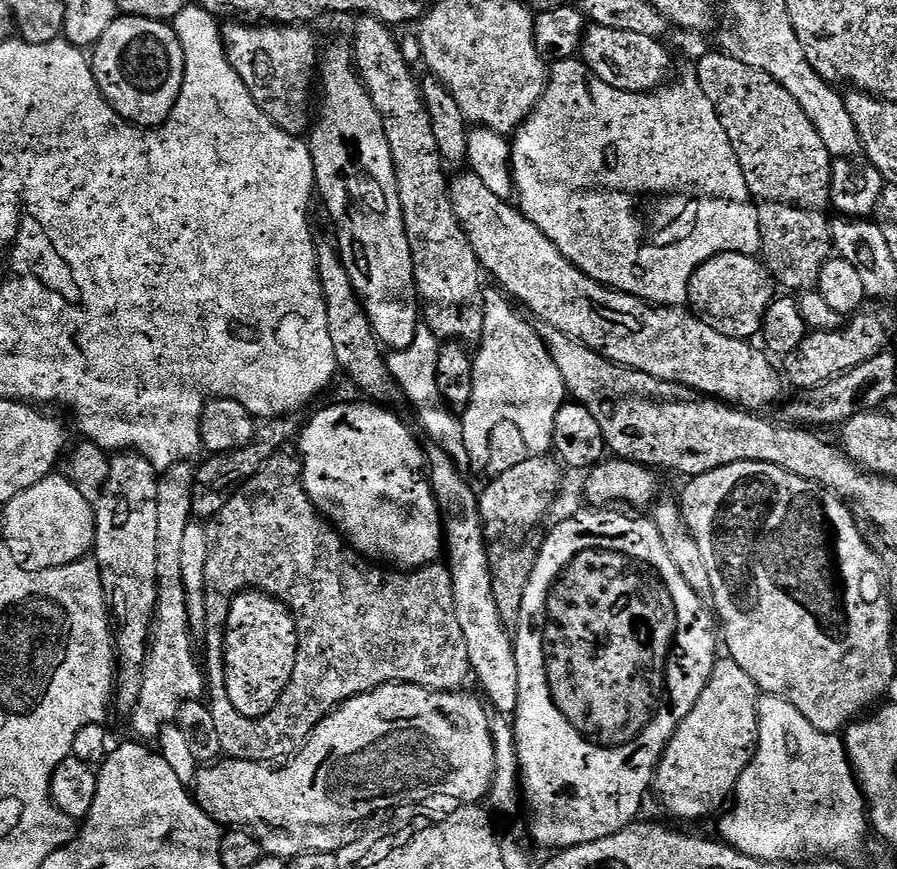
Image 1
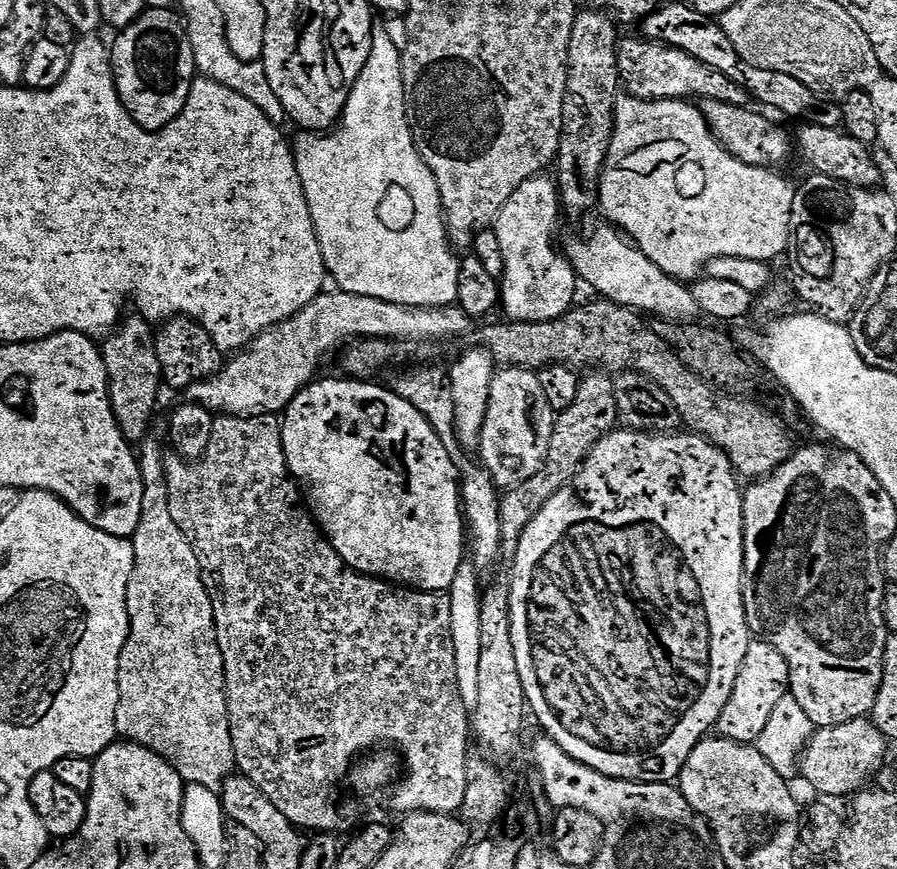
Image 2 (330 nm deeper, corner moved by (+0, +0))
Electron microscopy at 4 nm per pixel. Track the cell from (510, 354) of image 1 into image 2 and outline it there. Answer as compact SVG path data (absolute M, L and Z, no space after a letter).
M548 174L525 182L498 214L494 231L504 259L500 298L509 321L557 320L573 307L578 285L576 270L561 253L561 257L556 253L552 241L559 216L562 216L562 197L557 181Z

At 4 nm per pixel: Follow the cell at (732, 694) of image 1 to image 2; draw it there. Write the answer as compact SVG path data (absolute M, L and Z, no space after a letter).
M767 642L749 643L746 658L742 658L742 670L738 670L738 682L734 682L734 694L730 694L730 702L726 702L726 710L722 710L715 731L725 740L752 744L762 730L766 730L766 722L774 706L778 706L789 692L788 663L782 654L778 654L776 647Z

